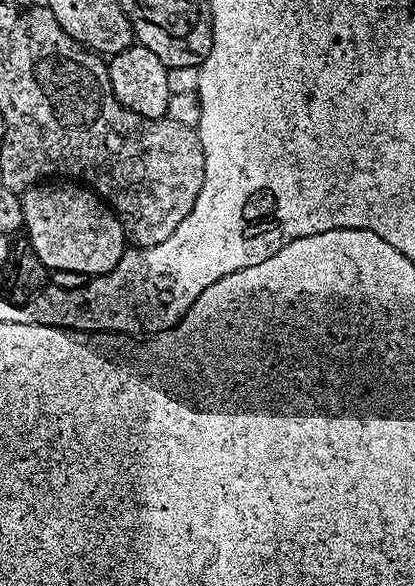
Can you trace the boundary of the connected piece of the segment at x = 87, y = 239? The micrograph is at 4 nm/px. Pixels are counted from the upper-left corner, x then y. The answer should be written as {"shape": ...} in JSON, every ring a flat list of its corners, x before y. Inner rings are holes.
{"shape":[[48,181,23,192,26,238,49,272,70,270,87,277,107,277,126,254,126,240,115,211,84,185]]}

